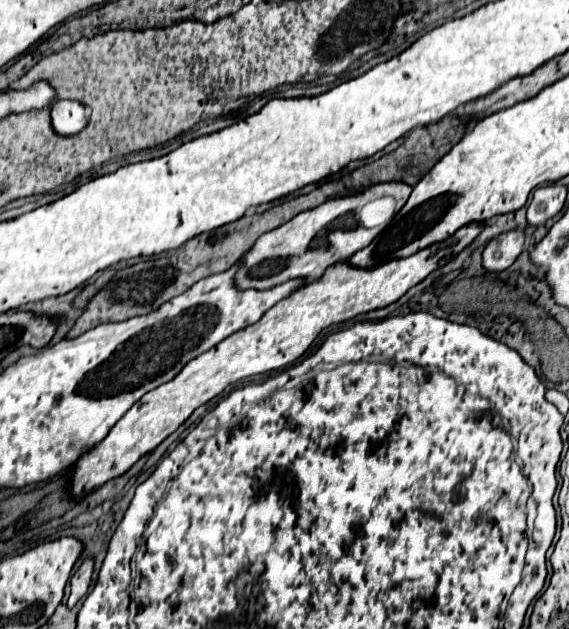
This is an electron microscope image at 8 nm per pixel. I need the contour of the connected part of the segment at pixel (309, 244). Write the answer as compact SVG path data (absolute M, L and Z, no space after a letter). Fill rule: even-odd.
M382 182L376 186L364 188L362 192L354 194L354 196L334 198L334 200L320 204L318 208L298 214L284 226L280 226L272 232L266 232L258 238L256 246L242 258L244 270L238 270L236 284L240 284L240 288L268 290L268 288L278 286L292 278L300 278L300 276L308 278L312 274L324 272L328 266L332 266L340 260L346 260L356 250L362 250L364 246L368 246L382 232L382 228L362 228L356 222L356 214L370 200L380 198L380 196L394 196L396 208L400 210L406 204L410 192L412 192L412 186L408 186L404 182Z

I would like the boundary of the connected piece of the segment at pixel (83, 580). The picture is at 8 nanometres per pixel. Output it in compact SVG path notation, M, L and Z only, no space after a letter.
M84 560L82 566L78 568L78 572L70 578L70 584L72 584L72 594L68 598L68 608L74 608L76 602L88 592L88 586L90 586L90 576L92 576L92 566L94 562L92 560Z

